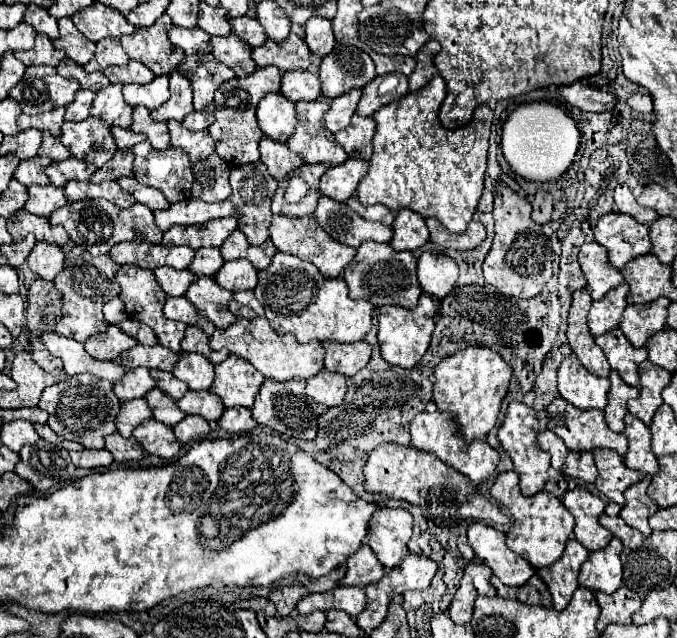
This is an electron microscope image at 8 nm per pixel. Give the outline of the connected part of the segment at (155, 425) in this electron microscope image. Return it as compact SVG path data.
M155 418L143 422L135 432L133 436L141 442L141 446L149 452L149 454L157 454L165 460L171 460L173 456L177 456L181 444L179 440L175 438L173 430L165 424L159 424Z

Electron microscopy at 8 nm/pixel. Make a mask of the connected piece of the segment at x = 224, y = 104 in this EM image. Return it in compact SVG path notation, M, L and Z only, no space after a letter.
M275 66L257 68L253 74L243 78L233 78L217 88L215 92L215 122L209 126L209 134L215 140L215 152L227 160L231 166L243 166L249 162L259 160L259 140L263 138L263 132L257 124L257 104L261 98L265 98L269 92L279 92L281 88L281 72Z

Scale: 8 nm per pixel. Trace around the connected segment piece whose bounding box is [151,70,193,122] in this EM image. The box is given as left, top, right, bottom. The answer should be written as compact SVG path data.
M171 72L171 98L163 102L157 110L151 112L153 120L167 122L167 120L183 120L187 114L193 112L193 90L191 82L181 72Z

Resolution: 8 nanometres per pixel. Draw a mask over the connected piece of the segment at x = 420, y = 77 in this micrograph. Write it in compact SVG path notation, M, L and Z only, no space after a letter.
M429 40L415 56L417 60L417 66L415 66L415 72L409 76L409 92L415 92L419 88L423 88L435 74L437 74L437 68L433 64L433 56L441 50L439 42L435 40Z

